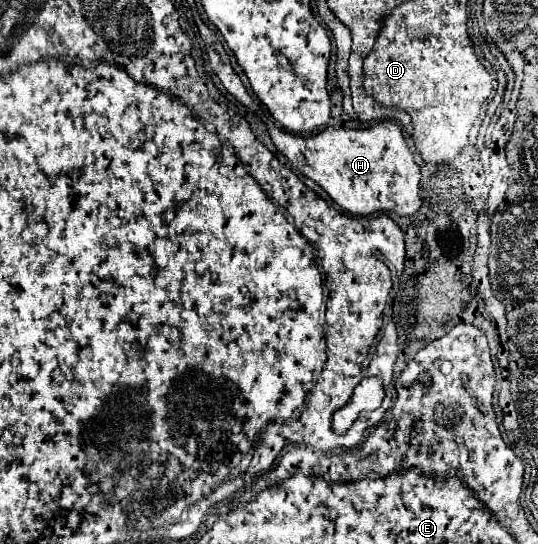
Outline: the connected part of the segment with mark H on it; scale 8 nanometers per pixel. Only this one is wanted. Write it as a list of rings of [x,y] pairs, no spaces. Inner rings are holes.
[[[267,116],[265,120],[269,122],[267,130],[277,150],[297,172],[317,182],[343,210],[363,216],[373,212],[411,216],[421,208],[421,170],[413,160],[413,152],[407,148],[399,124],[377,122],[375,126],[361,130],[325,128],[315,136],[303,138],[279,128]]]

